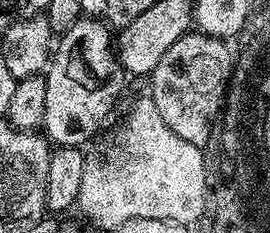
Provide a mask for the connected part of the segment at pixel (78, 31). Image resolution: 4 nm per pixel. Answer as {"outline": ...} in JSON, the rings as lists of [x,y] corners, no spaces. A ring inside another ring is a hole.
{"outline":[[[80,17],[66,33],[59,35],[43,75],[46,116],[42,130],[49,143],[79,147],[83,147],[84,142],[91,143],[101,133],[100,125],[107,120],[124,78],[125,71],[114,49],[113,31],[95,18]]]}

